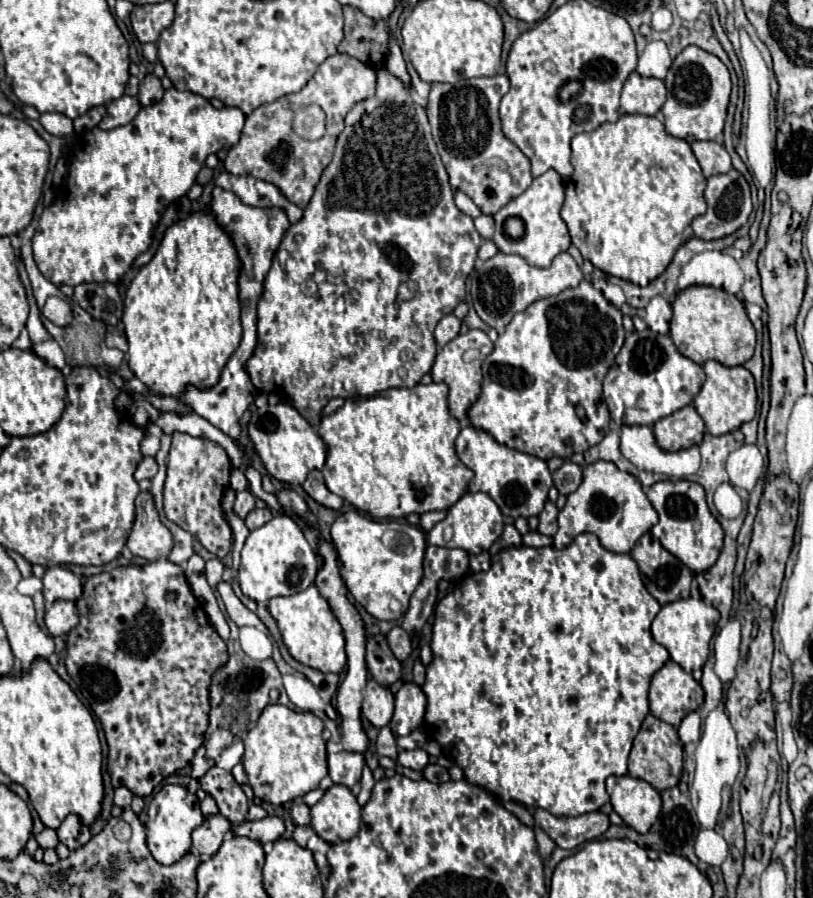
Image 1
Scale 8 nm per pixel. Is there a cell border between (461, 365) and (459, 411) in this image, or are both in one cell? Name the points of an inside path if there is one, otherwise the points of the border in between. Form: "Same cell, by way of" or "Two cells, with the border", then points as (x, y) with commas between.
Same cell, by way of (455, 398)

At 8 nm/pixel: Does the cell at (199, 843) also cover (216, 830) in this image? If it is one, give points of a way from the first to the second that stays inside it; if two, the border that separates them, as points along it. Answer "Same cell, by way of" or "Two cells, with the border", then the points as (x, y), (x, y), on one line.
Same cell, by way of (219, 837)

